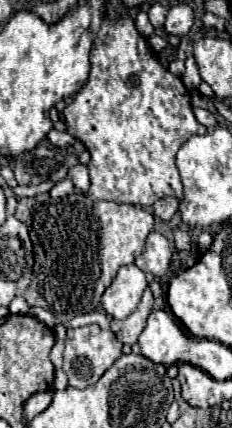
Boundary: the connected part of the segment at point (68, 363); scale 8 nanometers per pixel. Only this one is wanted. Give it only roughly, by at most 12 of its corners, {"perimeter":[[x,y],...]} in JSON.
{"perimeter":[[98,325],[68,329],[68,385],[94,385],[122,355],[122,343]]}

